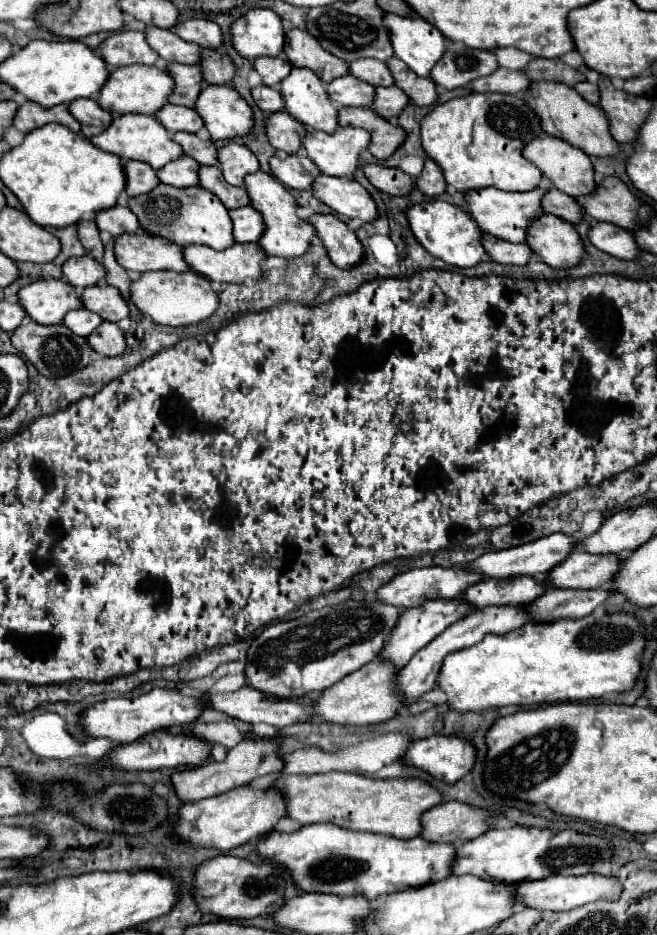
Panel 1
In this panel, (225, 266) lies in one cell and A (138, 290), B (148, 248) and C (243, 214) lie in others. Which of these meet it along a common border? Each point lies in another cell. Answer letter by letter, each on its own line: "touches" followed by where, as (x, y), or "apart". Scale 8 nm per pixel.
A: touches (200, 273)
B: touches (184, 258)
C: touches (247, 242)

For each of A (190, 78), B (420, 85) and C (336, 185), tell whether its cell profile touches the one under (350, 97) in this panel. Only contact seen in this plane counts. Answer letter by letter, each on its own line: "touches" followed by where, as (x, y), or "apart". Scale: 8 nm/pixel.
A: apart
B: apart
C: apart

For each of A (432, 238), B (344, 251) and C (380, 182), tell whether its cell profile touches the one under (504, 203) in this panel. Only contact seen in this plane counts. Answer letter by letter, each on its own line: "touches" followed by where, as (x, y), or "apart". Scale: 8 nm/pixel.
A: touches (474, 219)
B: apart
C: apart

